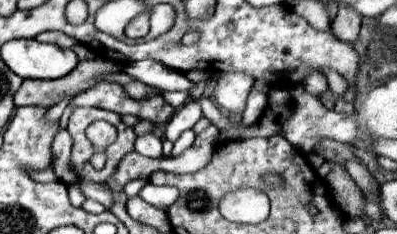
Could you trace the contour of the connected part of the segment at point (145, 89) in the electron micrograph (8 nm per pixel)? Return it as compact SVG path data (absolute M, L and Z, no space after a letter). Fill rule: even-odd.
M133 81L133 83L127 83L125 85L125 91L133 97L133 99L143 99L143 97L147 97L147 95L151 95L151 93L161 93L161 89L155 89L155 87L149 87L149 85L145 85L145 83L141 83L141 81Z

